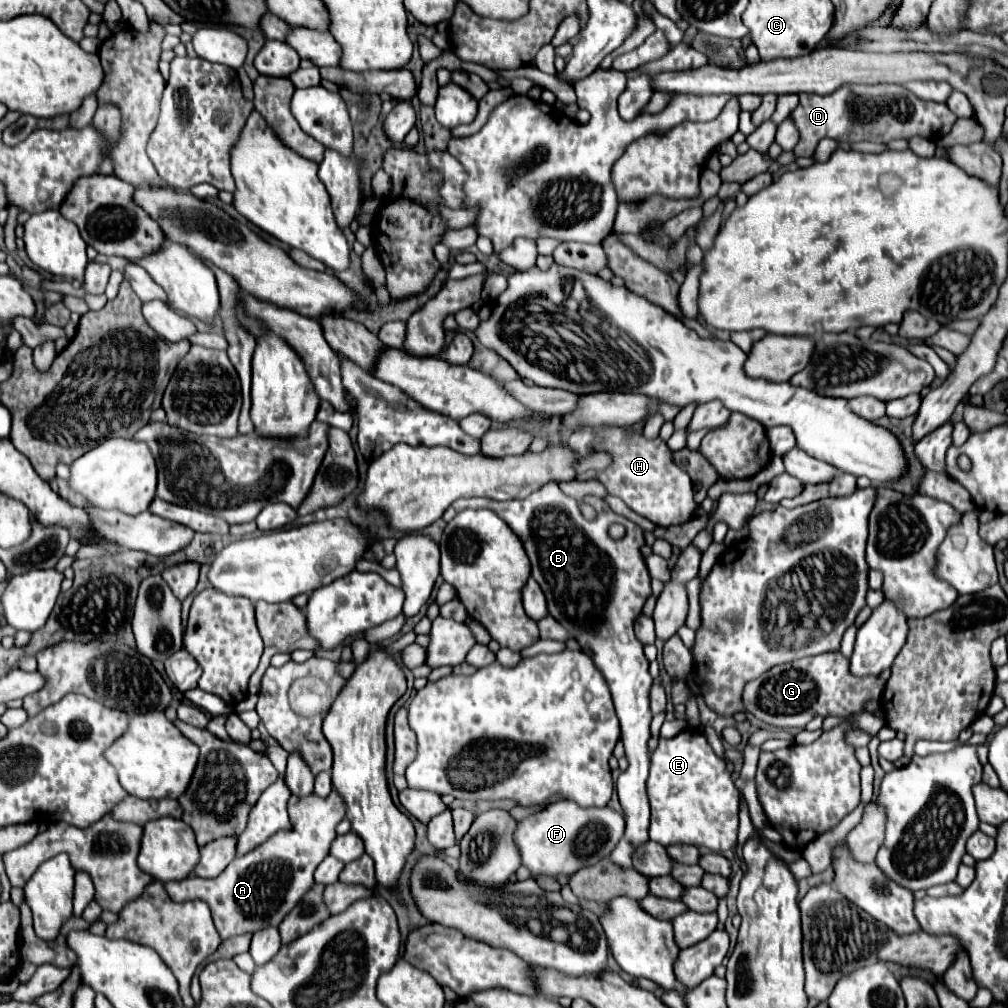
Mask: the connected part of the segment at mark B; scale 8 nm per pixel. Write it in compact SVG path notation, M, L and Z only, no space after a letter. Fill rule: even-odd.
M547 483L527 499L505 503L491 499L457 499L445 511L443 519L451 521L461 509L473 509L475 503L483 503L481 507L495 511L517 533L529 555L533 569L531 575L547 597L549 613L579 641L611 689L615 711L621 721L621 739L625 743L629 767L617 779L617 793L625 811L627 827L609 857L619 867L631 869L631 855L635 847L649 839L649 801L645 781L651 763L647 741L651 725L649 689L653 679L649 675L649 661L643 655L643 645L633 633L633 623L651 595L651 575L641 555L641 547L645 545L643 531L639 525L613 513L601 497L593 495L587 495L585 503L597 509L597 519L583 519L577 501L565 495L557 483ZM611 521L625 525L627 535L621 541L613 541L609 537L607 529Z

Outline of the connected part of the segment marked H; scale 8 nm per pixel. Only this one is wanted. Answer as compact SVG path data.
M621 427L599 431L599 437L603 437L603 443L597 443L597 447L613 455L613 465L599 473L599 481L607 487L609 495L621 497L627 507L649 519L655 527L681 525L695 517L699 505L693 499L691 479L673 463L671 449L663 439L627 435Z

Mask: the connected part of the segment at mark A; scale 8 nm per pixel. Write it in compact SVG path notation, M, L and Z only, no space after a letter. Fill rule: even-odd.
M335 791L327 799L319 799L319 795L315 793L307 795L307 799L291 795L287 809L291 829L277 831L275 835L271 835L271 839L255 847L255 851L237 857L215 879L191 875L183 881L165 883L165 889L171 899L207 901L221 939L229 939L233 935L243 933L255 933L267 925L279 925L283 917L299 903L303 893L307 893L307 889L313 885L313 873L317 865L329 855L329 845L335 839L335 827L345 817L343 799L339 799Z

